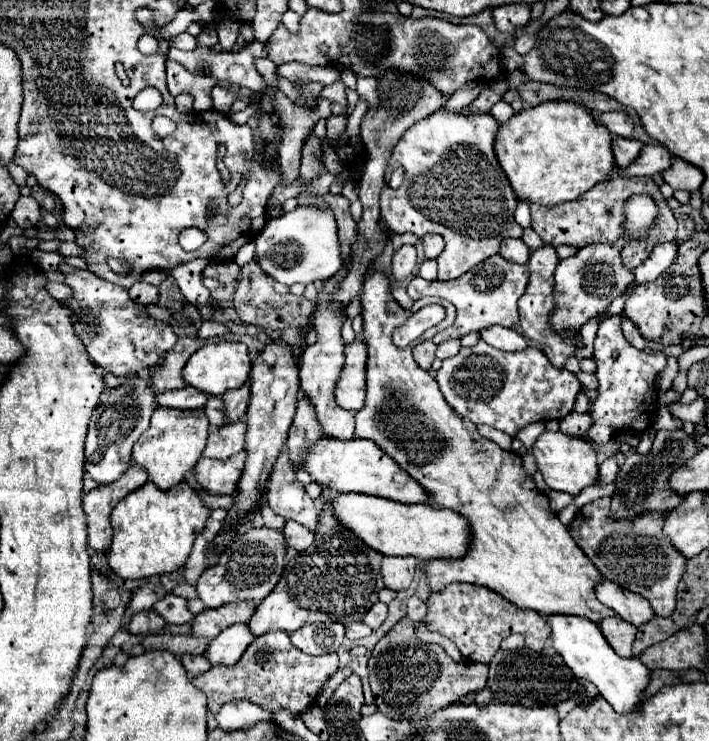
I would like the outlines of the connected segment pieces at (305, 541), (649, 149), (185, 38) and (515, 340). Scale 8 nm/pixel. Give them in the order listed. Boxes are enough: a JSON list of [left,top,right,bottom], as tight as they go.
[[282,521,314,553],[618,145,672,177],[170,33,196,51],[480,327,528,351]]

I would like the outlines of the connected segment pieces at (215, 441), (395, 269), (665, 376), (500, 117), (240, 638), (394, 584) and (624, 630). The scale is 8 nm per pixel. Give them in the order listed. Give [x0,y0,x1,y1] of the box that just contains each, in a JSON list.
[[202,421,246,459],[392,245,416,283],[658,355,678,393],[490,101,514,125],[206,625,254,665],[380,557,418,591],[600,615,636,657]]

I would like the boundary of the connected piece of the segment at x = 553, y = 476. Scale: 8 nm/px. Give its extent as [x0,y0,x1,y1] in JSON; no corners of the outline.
[532,431,598,493]

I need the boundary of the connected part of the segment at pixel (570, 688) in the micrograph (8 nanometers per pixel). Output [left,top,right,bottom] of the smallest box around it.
[486,647,580,707]

